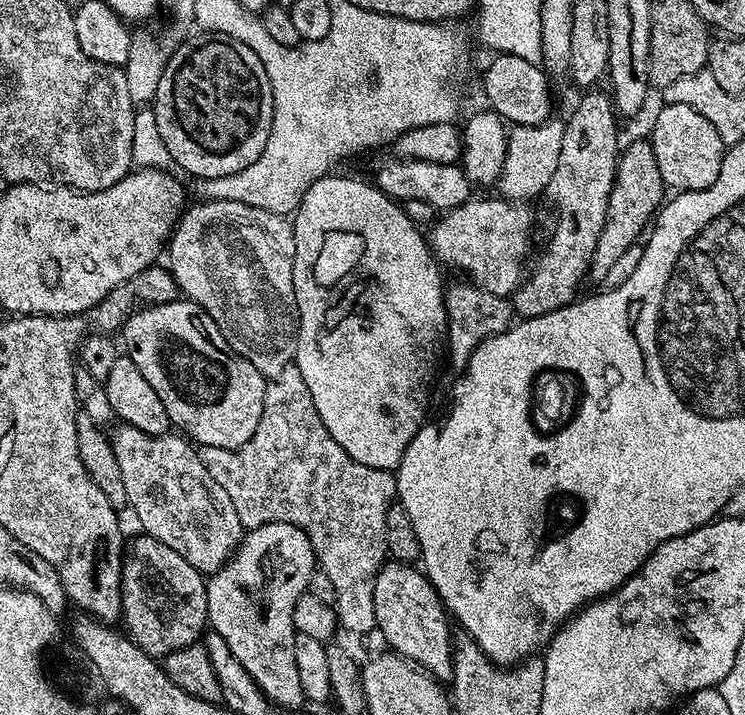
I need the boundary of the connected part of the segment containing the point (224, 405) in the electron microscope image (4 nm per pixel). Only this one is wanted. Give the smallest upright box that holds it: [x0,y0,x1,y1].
[122,298,266,448]

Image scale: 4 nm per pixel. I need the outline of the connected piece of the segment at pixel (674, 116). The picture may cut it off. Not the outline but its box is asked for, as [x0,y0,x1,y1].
[650,104,726,192]

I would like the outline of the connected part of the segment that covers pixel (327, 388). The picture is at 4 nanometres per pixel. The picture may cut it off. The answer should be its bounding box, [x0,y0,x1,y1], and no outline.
[292,175,448,470]

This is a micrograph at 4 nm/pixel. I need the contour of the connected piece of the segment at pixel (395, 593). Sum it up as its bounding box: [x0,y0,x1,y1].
[374,562,454,681]

